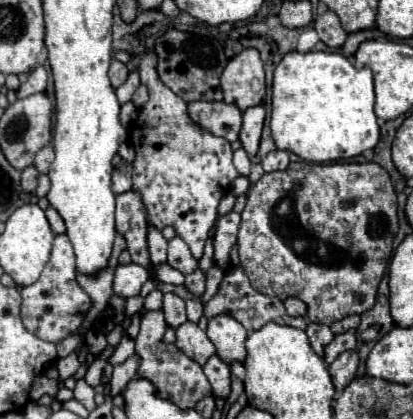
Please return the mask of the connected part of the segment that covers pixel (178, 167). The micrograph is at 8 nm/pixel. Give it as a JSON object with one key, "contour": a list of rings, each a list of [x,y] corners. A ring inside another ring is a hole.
{"contour":[[[151,51],[139,63],[141,83],[149,89],[149,101],[139,109],[137,123],[131,131],[131,145],[137,153],[133,161],[133,191],[143,197],[149,223],[157,229],[171,225],[199,261],[207,233],[217,217],[217,205],[239,173],[231,161],[233,149],[229,141],[211,135],[191,121],[187,103],[159,81],[155,59]]]}

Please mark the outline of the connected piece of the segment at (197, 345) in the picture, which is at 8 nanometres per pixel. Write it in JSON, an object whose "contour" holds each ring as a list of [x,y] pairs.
{"contour":[[[183,323],[177,331],[177,341],[175,345],[191,359],[195,359],[199,365],[205,365],[207,359],[211,355],[215,355],[215,347],[213,343],[209,341],[209,337],[205,335],[205,331],[201,331],[197,327],[197,323]]]}

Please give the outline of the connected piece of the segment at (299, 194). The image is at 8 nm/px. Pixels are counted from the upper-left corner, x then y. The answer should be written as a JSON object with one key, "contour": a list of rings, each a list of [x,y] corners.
{"contour":[[[291,163],[285,171],[265,173],[247,191],[247,205],[239,227],[239,265],[247,271],[251,285],[281,301],[299,297],[309,307],[309,321],[331,325],[347,315],[373,307],[379,281],[393,249],[397,197],[389,175],[375,163],[311,165]]]}

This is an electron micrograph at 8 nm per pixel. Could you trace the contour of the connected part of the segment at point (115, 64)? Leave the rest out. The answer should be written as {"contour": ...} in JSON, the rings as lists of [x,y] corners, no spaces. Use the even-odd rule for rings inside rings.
{"contour":[[[111,61],[111,67],[109,67],[109,79],[111,79],[111,85],[117,89],[121,83],[125,83],[129,75],[129,69],[125,63],[119,63],[119,61]]]}

